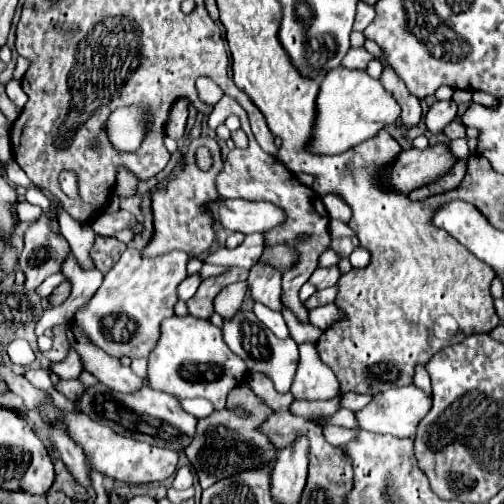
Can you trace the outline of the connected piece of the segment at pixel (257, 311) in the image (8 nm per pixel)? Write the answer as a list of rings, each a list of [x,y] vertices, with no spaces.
[[[254,303],[254,315],[256,315],[264,325],[268,325],[270,331],[272,331],[276,337],[284,339],[284,337],[290,335],[288,325],[284,323],[284,317],[282,317],[280,313],[268,309],[266,305],[262,305],[262,303]]]

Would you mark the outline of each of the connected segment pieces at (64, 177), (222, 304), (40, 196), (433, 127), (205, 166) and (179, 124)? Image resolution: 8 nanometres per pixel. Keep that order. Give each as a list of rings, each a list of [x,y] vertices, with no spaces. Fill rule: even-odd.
[[[64,171],[64,173],[60,175],[60,185],[62,185],[62,191],[64,191],[68,197],[76,197],[78,189],[76,189],[76,177],[74,177],[74,173]]]
[[[232,283],[220,291],[220,295],[214,299],[214,311],[222,315],[222,319],[232,319],[236,309],[240,309],[244,295],[248,291],[248,283]]]
[[[36,185],[26,189],[26,201],[34,203],[34,205],[40,205],[44,211],[48,211],[48,209],[50,209],[50,205],[48,205],[48,199],[44,197],[44,193],[42,193],[40,189],[36,189]]]
[[[450,99],[450,101],[436,101],[428,113],[426,113],[426,127],[432,131],[432,133],[440,133],[450,121],[454,121],[456,117],[456,103]]]
[[[200,147],[200,149],[196,151],[196,162],[198,163],[198,167],[203,171],[210,169],[212,165],[212,157],[208,148]]]
[[[182,97],[182,99],[178,99],[174,103],[170,114],[170,121],[166,126],[166,132],[169,137],[178,140],[184,136],[188,107],[190,107],[190,101],[186,97]]]

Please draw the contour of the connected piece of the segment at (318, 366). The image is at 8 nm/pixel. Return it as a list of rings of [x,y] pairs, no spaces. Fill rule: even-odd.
[[[316,343],[300,345],[300,363],[292,383],[294,399],[328,401],[340,395],[340,383],[334,371],[320,361]]]

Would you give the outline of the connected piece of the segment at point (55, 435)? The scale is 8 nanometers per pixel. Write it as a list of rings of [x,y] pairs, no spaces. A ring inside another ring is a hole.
[[[48,425],[48,429],[50,429],[52,439],[54,439],[58,451],[62,453],[62,461],[64,461],[64,465],[68,467],[68,471],[72,473],[72,477],[74,477],[78,483],[82,483],[82,487],[92,487],[90,471],[88,471],[88,467],[84,465],[84,451],[80,449],[80,445],[74,445],[74,443],[70,441],[70,437],[66,437],[66,433],[64,433],[62,429],[58,429],[58,427],[52,429],[50,425]]]

